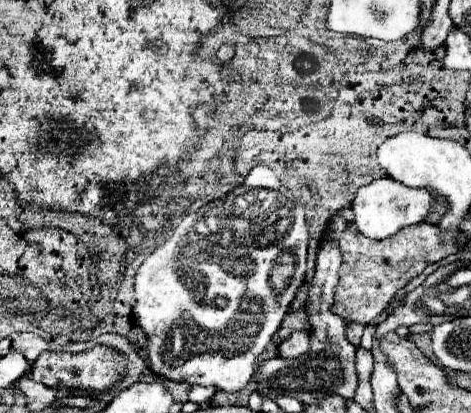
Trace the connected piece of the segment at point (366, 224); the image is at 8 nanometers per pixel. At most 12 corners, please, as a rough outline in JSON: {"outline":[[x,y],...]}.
{"outline":[[392,178],[358,188],[354,222],[384,240],[424,222],[432,196]]}

